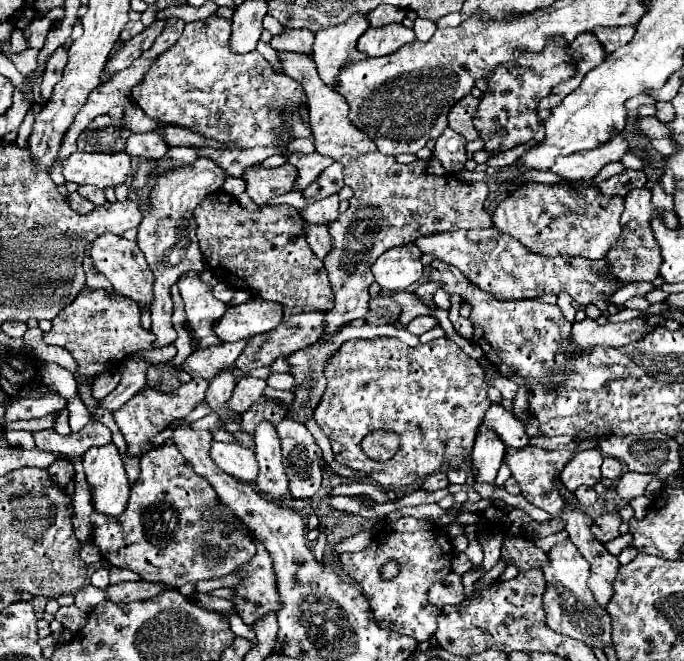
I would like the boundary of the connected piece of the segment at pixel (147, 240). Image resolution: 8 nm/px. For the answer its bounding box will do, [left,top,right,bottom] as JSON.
[138,158,224,348]

